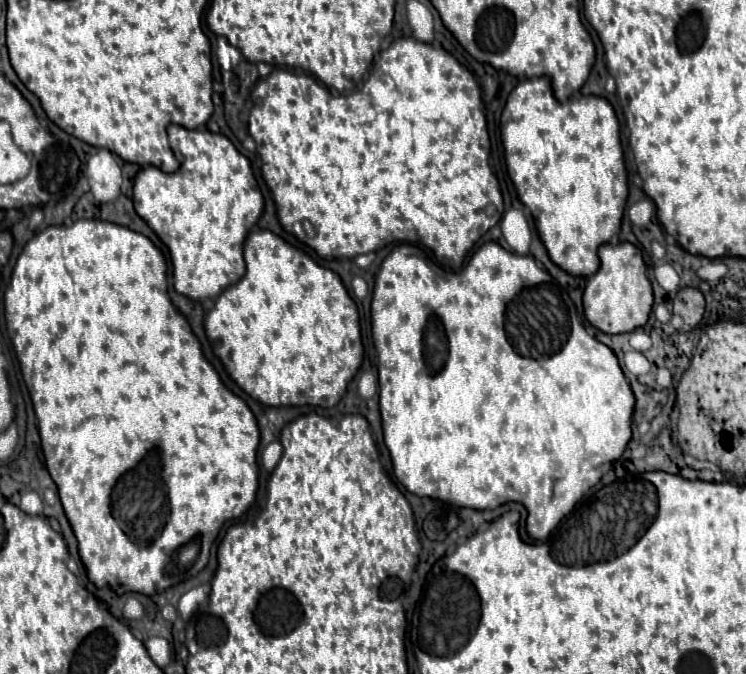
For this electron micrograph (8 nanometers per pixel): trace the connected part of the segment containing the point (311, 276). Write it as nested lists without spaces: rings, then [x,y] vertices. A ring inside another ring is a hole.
[[[253,231],[249,233],[247,241],[245,241],[245,263],[247,263],[247,273],[241,281],[237,281],[235,285],[227,287],[215,301],[215,307],[209,311],[209,315],[205,317],[205,329],[209,339],[213,341],[213,349],[217,353],[217,357],[223,361],[227,373],[233,377],[233,381],[245,391],[249,393],[253,399],[265,403],[265,405],[273,405],[273,407],[281,407],[281,405],[321,405],[321,407],[333,407],[339,403],[339,399],[343,397],[349,381],[355,377],[357,369],[361,367],[363,361],[363,343],[361,343],[361,325],[359,325],[359,311],[355,301],[351,299],[349,291],[345,289],[341,277],[319,265],[311,255],[307,255],[303,249],[293,247],[291,243],[287,243],[285,239],[281,239],[279,235],[271,233],[271,231]]]

